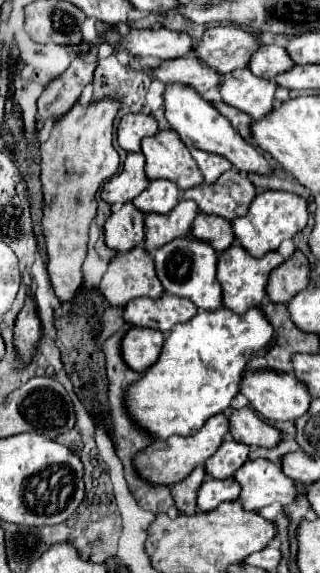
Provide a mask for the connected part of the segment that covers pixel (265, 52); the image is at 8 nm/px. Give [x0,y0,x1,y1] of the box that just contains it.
[249,45,295,79]

